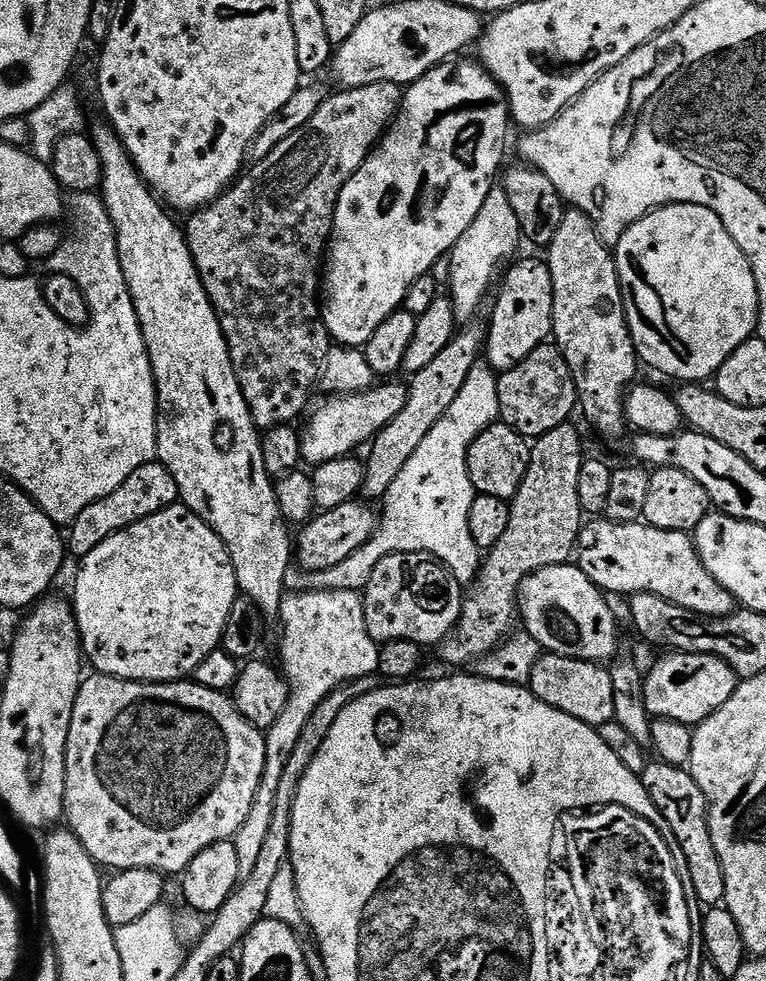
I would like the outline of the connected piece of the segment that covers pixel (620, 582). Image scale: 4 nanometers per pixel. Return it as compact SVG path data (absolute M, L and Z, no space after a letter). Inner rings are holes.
M594 518L581 527L574 560L586 578L605 593L649 592L700 616L729 615L734 608L733 596L709 574L696 553L695 543L686 537L684 532L658 530L639 521L619 523Z

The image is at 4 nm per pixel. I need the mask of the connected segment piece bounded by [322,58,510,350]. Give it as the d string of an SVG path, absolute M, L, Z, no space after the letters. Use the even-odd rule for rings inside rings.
M452 58L447 62L432 67L432 75L416 88L407 89L403 93L402 109L404 113L395 117L394 123L385 131L383 140L373 148L372 153L362 162L362 166L342 186L340 197L336 200L336 217L332 223L332 239L328 242L326 253L326 271L322 276L322 311L324 313L324 325L331 339L337 345L360 350L370 342L375 332L383 323L396 312L405 307L404 299L412 292L412 287L439 262L449 255L460 238L468 234L470 227L476 220L476 215L482 210L486 198L492 192L497 175L492 168L503 169L505 165L504 154L506 152L506 138L508 136L508 124L510 125L510 113L508 111L507 96L504 89L495 80L492 73L475 59L460 60L464 58Z

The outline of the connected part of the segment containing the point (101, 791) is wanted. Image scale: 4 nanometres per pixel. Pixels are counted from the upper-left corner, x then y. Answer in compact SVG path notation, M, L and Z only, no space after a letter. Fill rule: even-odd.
M92 674L92 677L81 679L80 689L76 691L76 701L74 702L74 710L70 718L70 730L68 731L68 749L64 751L64 814L63 819L67 827L71 829L73 835L80 839L82 846L87 850L90 858L99 865L101 869L107 870L112 868L117 873L135 868L149 868L150 871L156 871L163 874L177 872L183 874L188 871L190 862L194 862L194 858L198 858L198 854L202 854L202 850L206 850L210 846L221 842L228 842L235 837L238 829L246 822L246 818L252 809L252 802L256 798L257 792L260 791L261 783L264 779L264 766L268 762L268 741L265 733L261 729L255 728L253 724L244 717L241 712L236 709L233 697L225 694L223 691L216 691L212 688L204 688L202 685L195 682L173 682L163 686L154 684L142 684L134 680L116 680L112 676L101 676Z

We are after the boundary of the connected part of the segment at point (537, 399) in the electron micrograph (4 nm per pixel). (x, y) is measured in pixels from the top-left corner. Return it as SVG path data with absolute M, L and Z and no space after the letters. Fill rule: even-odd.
M533 354L525 358L520 365L514 366L499 377L500 390L500 420L514 432L519 432L525 438L539 438L547 432L565 427L572 416L572 411L577 411L578 401L575 386L569 379L569 374L561 365L555 364L548 356Z

